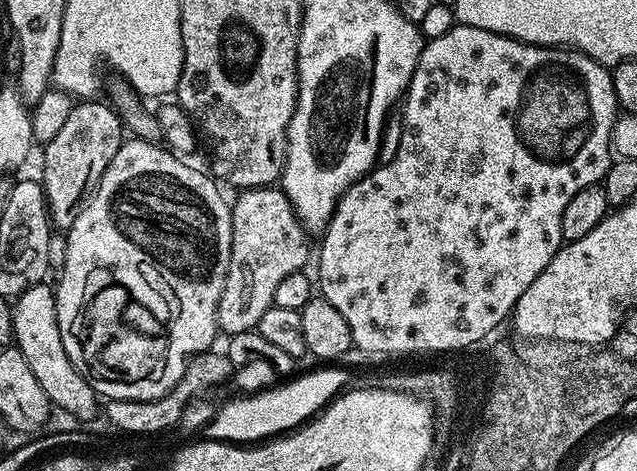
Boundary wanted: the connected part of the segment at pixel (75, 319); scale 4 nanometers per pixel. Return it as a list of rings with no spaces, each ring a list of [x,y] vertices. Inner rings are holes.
[[[138,138],[124,139],[117,154],[113,154],[113,162],[109,162],[93,198],[85,210],[77,214],[77,222],[66,229],[67,253],[63,256],[63,273],[59,276],[59,285],[53,288],[55,321],[61,330],[61,342],[65,342],[65,354],[69,354],[69,362],[73,362],[73,366],[89,382],[89,386],[93,386],[96,396],[100,398],[132,402],[162,401],[175,389],[177,382],[181,382],[188,364],[208,351],[214,345],[211,343],[215,336],[220,335],[217,306],[221,302],[221,290],[225,290],[225,276],[229,270],[229,254],[233,242],[231,204],[219,193],[220,185],[206,171],[198,172],[193,165],[183,160],[186,159],[180,158],[162,143],[150,144]]]

